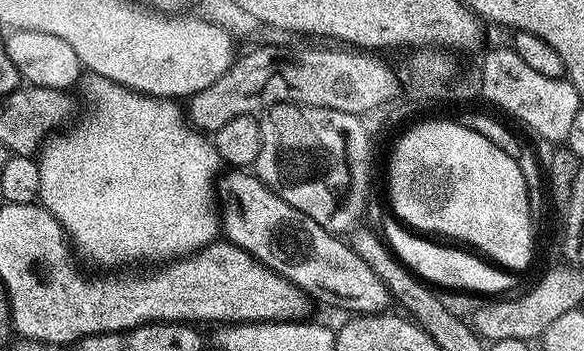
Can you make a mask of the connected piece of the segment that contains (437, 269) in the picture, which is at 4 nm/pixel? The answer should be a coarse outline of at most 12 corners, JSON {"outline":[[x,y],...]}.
{"outline":[[389,217],[382,236],[418,278],[447,289],[512,291],[516,276],[476,252]]}

